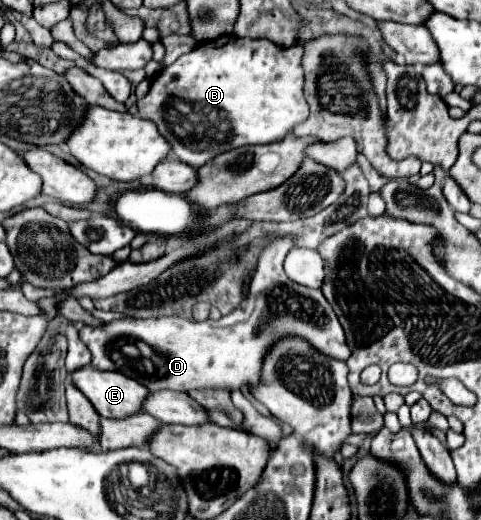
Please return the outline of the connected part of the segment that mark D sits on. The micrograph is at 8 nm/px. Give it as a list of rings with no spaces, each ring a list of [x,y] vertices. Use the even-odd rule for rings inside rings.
[[[289,237],[269,243],[253,273],[247,295],[229,315],[217,321],[187,321],[177,316],[159,319],[121,319],[103,327],[81,327],[79,339],[89,347],[93,365],[101,371],[119,371],[143,383],[151,393],[161,389],[225,389],[235,391],[255,387],[261,377],[265,355],[283,337],[305,337],[311,347],[327,357],[347,361],[351,351],[345,343],[343,327],[323,297],[321,289],[309,289],[291,281],[283,269],[285,255],[291,251]]]

